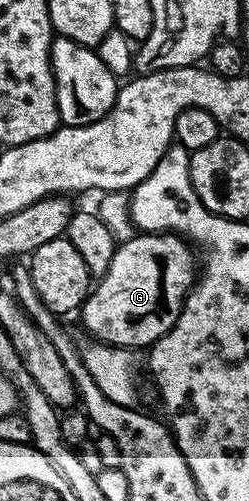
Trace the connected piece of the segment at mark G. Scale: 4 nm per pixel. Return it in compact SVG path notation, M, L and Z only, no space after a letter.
M137 234L131 240L122 241L116 247L106 274L98 277L81 309L83 324L91 338L120 350L147 350L157 343L177 322L187 293L196 283L195 256L190 250L188 241L174 234Z

